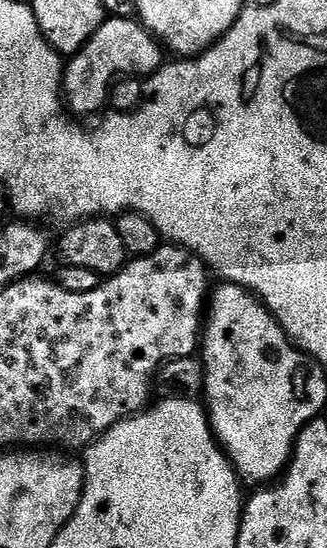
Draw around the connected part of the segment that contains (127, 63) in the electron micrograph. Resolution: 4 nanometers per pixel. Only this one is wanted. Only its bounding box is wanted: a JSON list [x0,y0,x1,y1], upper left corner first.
[63,16,163,117]

